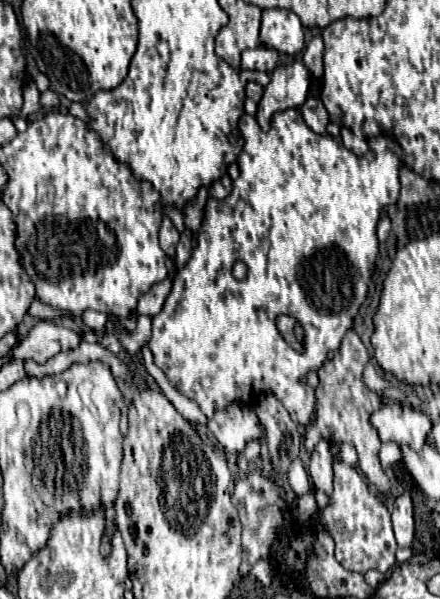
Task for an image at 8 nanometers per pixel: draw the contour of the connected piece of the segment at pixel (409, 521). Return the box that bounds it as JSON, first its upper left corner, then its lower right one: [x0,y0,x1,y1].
[393,491,413,547]

